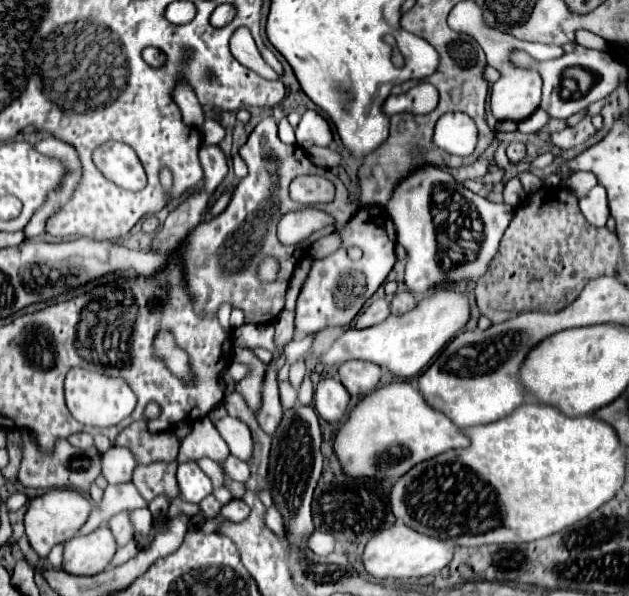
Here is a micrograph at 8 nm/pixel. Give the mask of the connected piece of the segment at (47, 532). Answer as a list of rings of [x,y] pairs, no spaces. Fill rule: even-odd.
[[[54,488],[48,490],[42,496],[36,496],[30,500],[30,508],[26,510],[24,516],[24,524],[26,524],[26,536],[30,540],[30,546],[44,558],[50,554],[50,550],[60,544],[70,540],[72,536],[76,536],[78,528],[88,520],[92,510],[90,500],[86,500],[86,496],[82,496],[78,490],[72,488]]]

